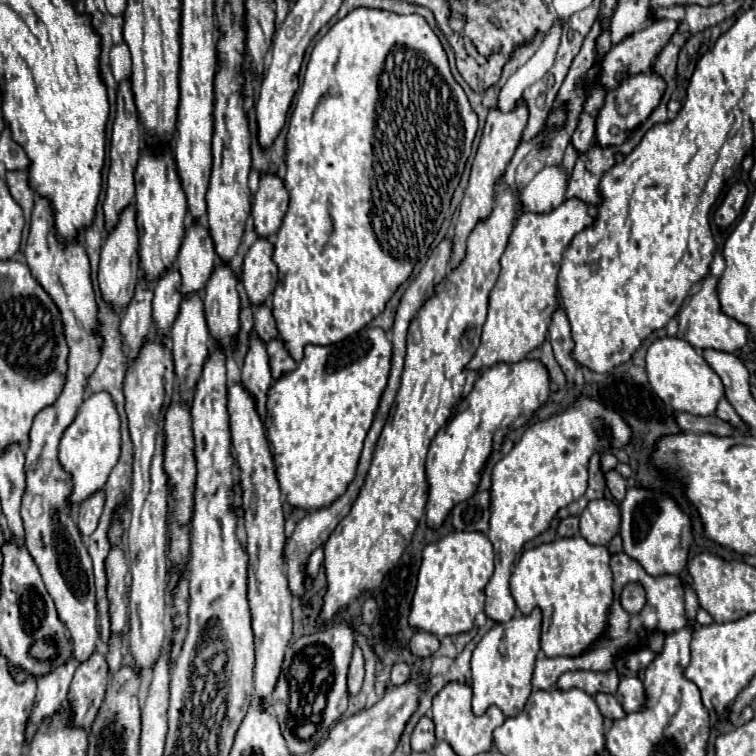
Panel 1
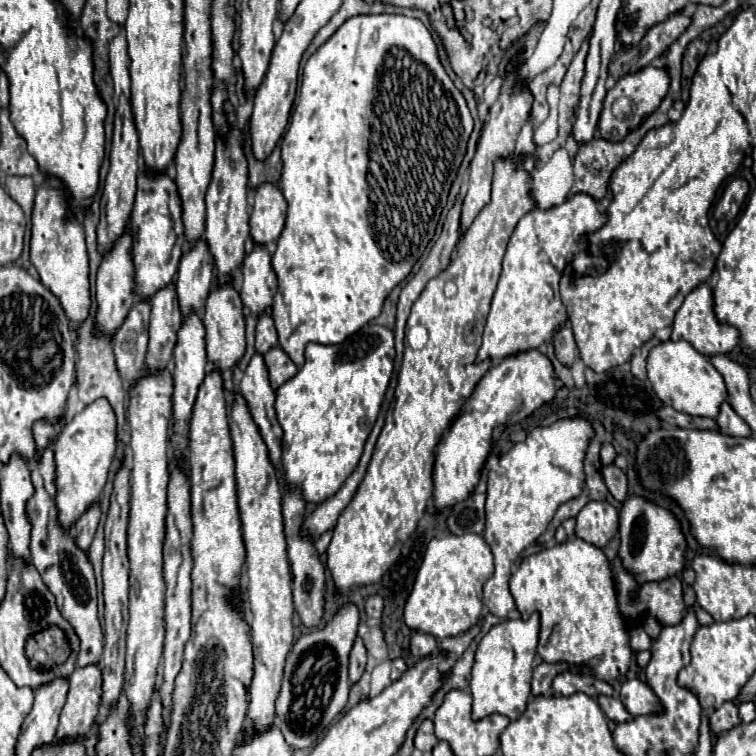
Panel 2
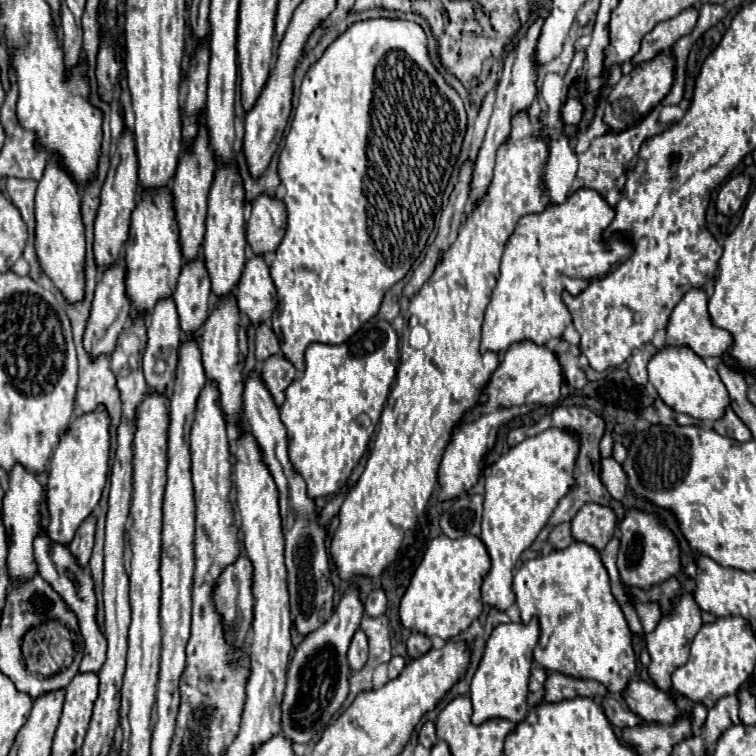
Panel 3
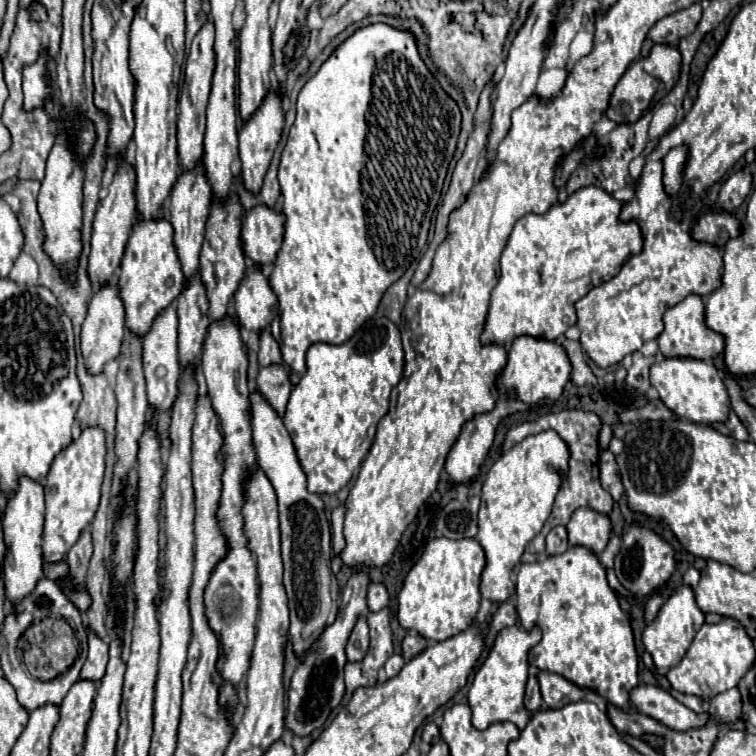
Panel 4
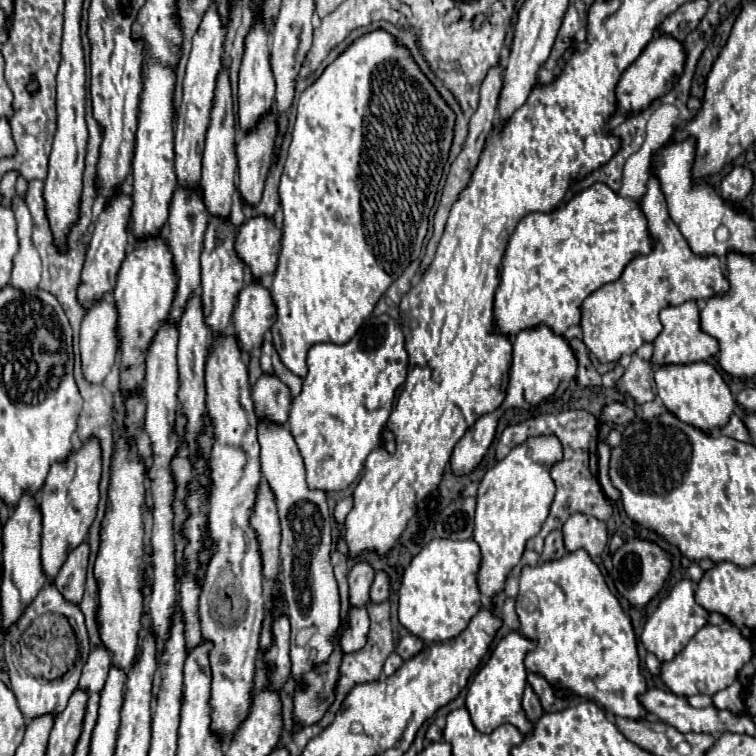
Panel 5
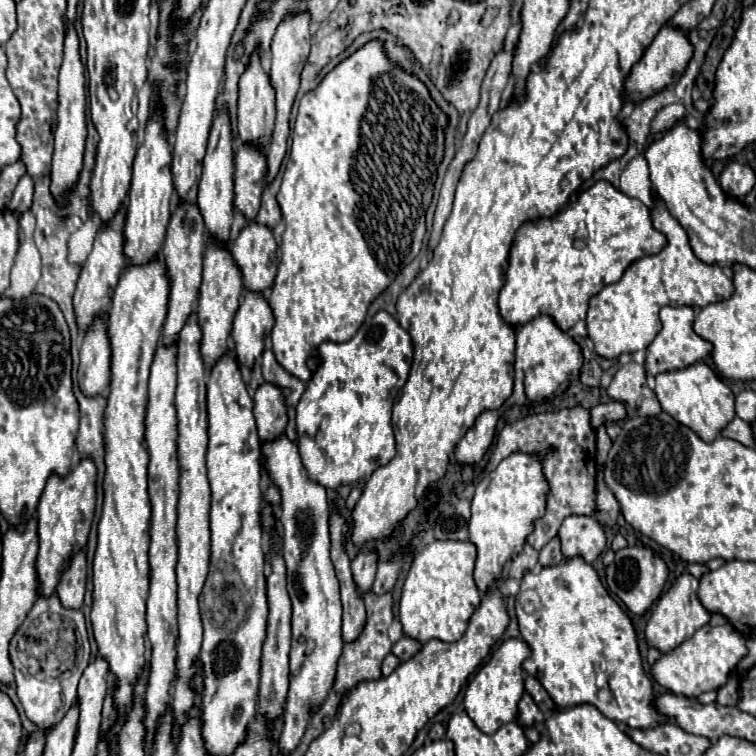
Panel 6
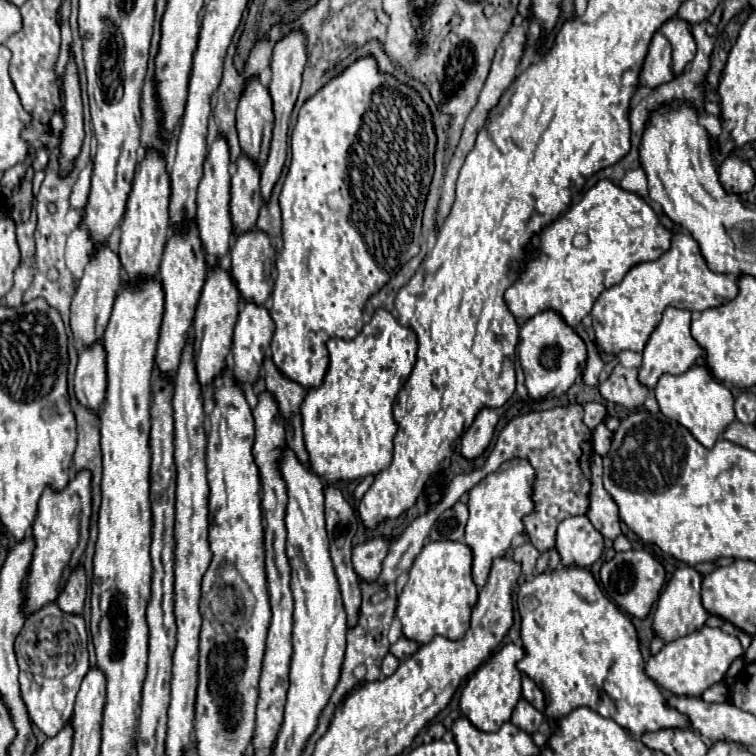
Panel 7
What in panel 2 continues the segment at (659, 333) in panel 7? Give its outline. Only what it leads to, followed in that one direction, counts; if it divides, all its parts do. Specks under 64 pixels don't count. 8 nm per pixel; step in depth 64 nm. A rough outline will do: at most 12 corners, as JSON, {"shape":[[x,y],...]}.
{"shape":[[706,284],[682,302],[670,340],[704,356],[738,344],[734,326],[718,324]]}

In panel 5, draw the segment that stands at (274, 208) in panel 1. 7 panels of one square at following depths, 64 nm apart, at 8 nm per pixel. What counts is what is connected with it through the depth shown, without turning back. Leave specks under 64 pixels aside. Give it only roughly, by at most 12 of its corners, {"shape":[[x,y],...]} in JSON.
{"shape":[[266,216],[240,226],[236,252],[256,282],[276,272],[280,230]]}

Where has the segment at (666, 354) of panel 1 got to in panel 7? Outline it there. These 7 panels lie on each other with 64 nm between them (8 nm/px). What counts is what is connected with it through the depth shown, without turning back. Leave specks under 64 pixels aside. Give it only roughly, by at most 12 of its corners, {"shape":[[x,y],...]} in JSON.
{"shape":[[706,366],[664,374],[660,412],[712,448],[734,398]]}

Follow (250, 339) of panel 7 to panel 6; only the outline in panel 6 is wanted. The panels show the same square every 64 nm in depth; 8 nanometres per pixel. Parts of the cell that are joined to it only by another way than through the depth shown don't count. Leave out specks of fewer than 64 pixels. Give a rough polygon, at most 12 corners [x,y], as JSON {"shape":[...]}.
{"shape":[[246,292],[232,328],[240,366],[266,350],[274,316],[262,294]]}

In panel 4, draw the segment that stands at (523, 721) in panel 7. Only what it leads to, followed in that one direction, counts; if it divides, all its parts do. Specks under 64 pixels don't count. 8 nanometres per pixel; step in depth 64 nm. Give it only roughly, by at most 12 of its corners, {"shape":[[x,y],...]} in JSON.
{"shape":[[536,676],[528,678],[524,706],[538,712],[542,708],[542,696]]}

